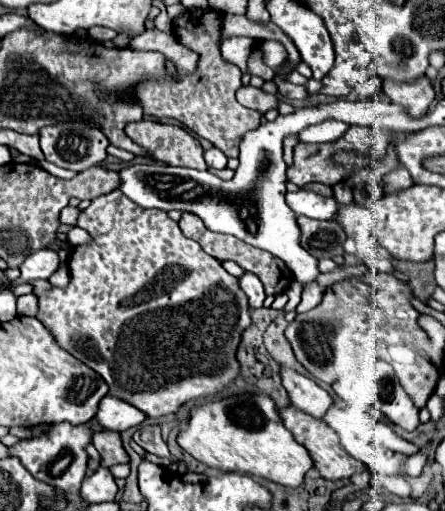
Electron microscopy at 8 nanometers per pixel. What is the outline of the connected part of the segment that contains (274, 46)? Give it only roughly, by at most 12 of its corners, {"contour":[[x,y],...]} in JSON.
{"contour":[[279,41],[257,47],[271,69],[285,61],[285,47]]}

